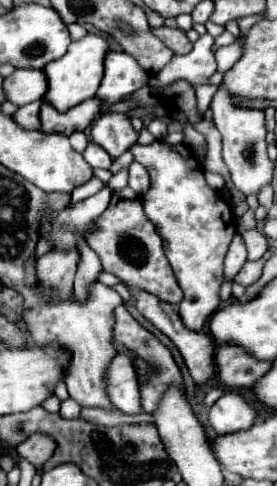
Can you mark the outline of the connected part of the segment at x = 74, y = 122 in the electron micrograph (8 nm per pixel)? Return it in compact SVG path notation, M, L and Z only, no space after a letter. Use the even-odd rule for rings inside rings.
M98 97L84 101L84 105L76 105L66 113L58 113L50 103L42 101L40 109L40 131L42 133L60 133L70 137L74 131L84 131L96 117L100 109Z

